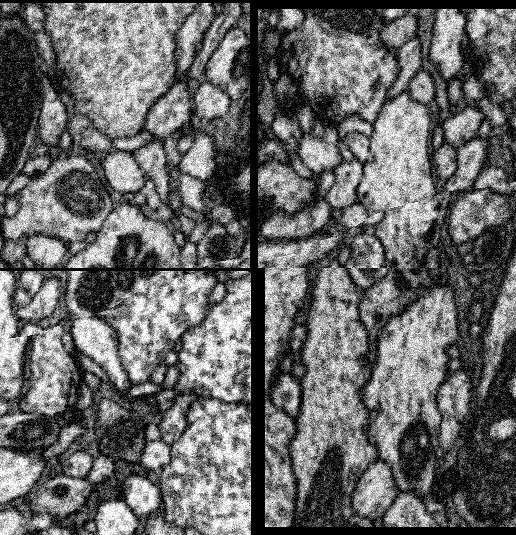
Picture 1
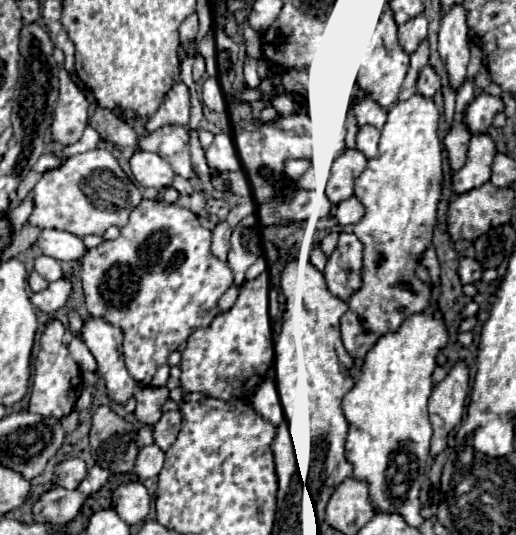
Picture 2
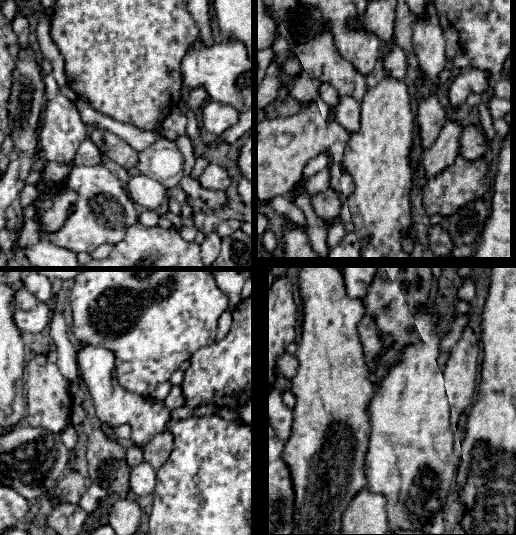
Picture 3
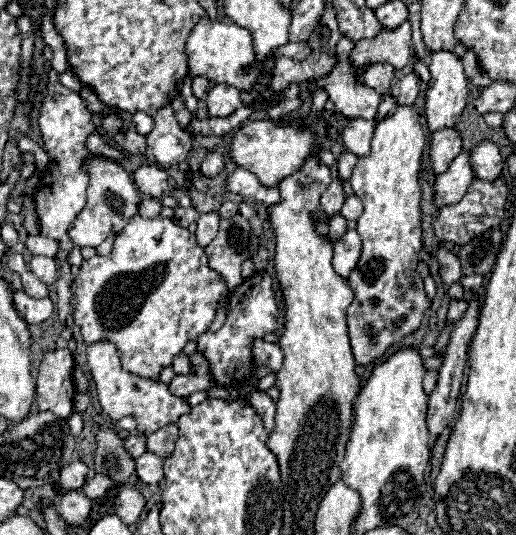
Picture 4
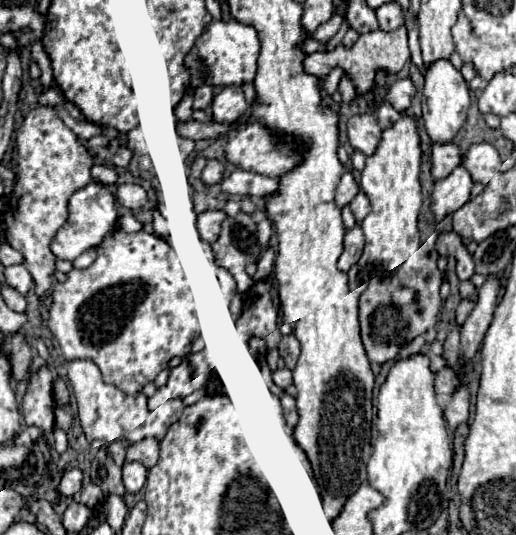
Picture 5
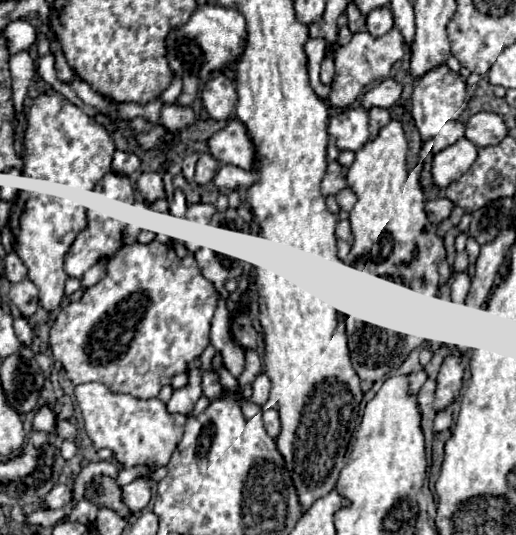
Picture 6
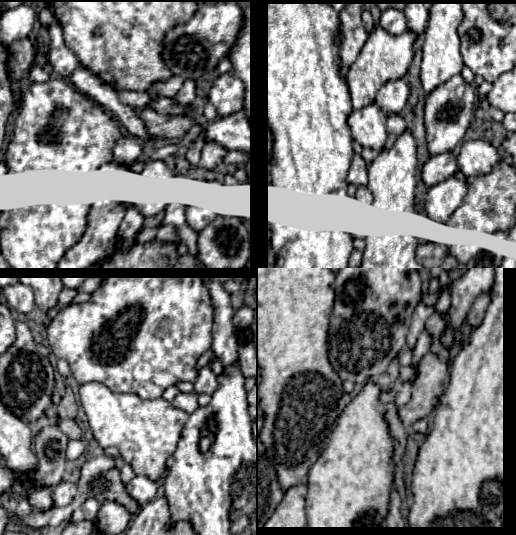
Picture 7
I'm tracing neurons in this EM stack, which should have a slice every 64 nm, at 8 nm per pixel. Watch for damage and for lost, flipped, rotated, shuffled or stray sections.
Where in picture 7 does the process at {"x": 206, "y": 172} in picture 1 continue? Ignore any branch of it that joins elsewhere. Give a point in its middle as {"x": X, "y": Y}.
{"x": 213, "y": 154}

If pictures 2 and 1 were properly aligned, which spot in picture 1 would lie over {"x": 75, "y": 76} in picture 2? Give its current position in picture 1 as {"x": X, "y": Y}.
{"x": 57, "y": 84}

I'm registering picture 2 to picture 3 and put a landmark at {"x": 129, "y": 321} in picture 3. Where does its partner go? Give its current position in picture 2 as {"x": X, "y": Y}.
{"x": 132, "y": 301}

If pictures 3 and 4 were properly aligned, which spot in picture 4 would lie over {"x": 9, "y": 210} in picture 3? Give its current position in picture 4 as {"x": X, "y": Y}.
{"x": 15, "y": 201}

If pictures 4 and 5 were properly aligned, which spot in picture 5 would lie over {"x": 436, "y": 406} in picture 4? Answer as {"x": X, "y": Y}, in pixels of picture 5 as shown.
{"x": 454, "y": 403}

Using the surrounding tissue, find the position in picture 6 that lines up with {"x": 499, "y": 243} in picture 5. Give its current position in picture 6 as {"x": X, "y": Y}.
{"x": 494, "y": 210}

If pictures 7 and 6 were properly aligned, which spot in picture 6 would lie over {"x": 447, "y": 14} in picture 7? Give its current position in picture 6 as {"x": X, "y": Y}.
{"x": 433, "y": 9}

